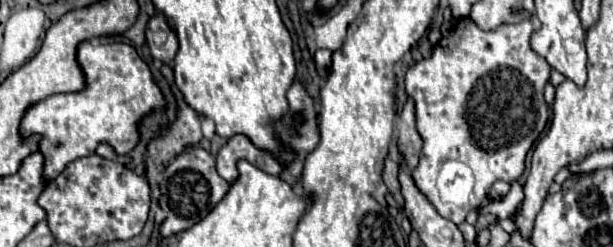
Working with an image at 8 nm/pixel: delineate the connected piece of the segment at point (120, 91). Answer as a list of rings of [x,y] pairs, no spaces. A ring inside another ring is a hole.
[[[80,42],[80,46],[76,48],[76,60],[78,66],[84,72],[86,78],[86,88],[80,92],[72,92],[72,94],[58,94],[58,96],[50,96],[48,100],[40,100],[36,104],[32,104],[20,124],[20,134],[22,138],[40,136],[40,152],[44,154],[44,182],[54,180],[70,162],[74,162],[80,156],[90,156],[98,144],[106,142],[108,146],[114,148],[116,154],[128,154],[136,142],[138,142],[138,120],[140,116],[148,114],[154,108],[164,106],[164,96],[160,92],[160,88],[156,86],[146,62],[136,54],[136,50],[130,44],[122,44],[122,42],[114,42],[114,44],[90,44],[90,42]]]

